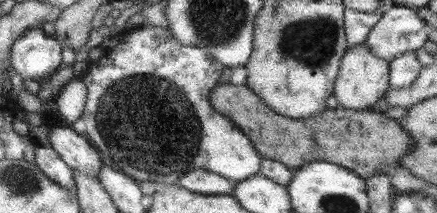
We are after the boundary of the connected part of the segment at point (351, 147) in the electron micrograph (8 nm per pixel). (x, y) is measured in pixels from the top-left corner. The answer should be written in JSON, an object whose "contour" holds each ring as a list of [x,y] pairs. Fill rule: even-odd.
{"contour":[[[226,81],[212,90],[212,107],[231,118],[251,138],[255,148],[264,158],[285,163],[294,171],[306,163],[328,161],[351,169],[360,177],[370,179],[378,173],[386,173],[414,147],[412,134],[384,112],[370,109],[346,109],[342,105],[326,108],[314,116],[302,120],[280,115],[263,98],[258,97],[248,83],[236,86]]]}

